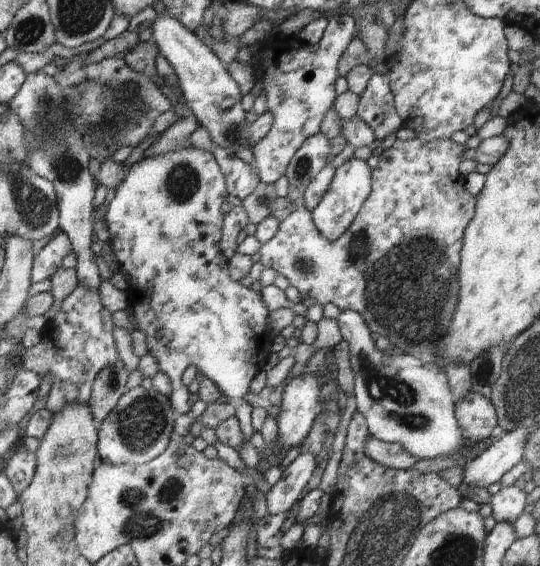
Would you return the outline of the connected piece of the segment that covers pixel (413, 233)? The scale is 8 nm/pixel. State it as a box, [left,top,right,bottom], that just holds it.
[258,138,477,360]

